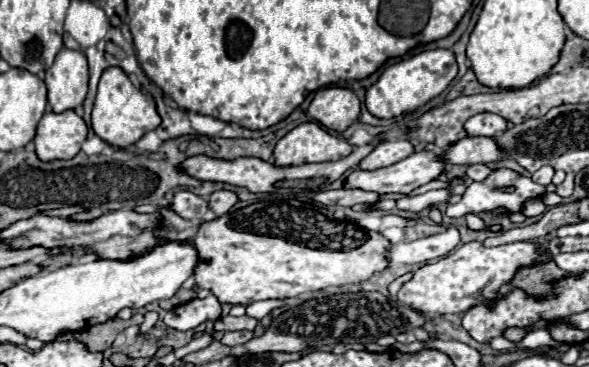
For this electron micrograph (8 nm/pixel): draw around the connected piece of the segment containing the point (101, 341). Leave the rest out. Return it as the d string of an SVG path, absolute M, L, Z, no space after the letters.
M116 317L116 319L110 319L110 321L106 321L106 323L94 325L94 327L90 327L90 329L76 331L74 337L76 337L78 341L84 341L84 343L88 345L88 349L92 349L92 351L106 351L106 349L112 347L116 335L122 333L128 325L132 325L130 319L128 319L128 321L122 321L122 319Z

